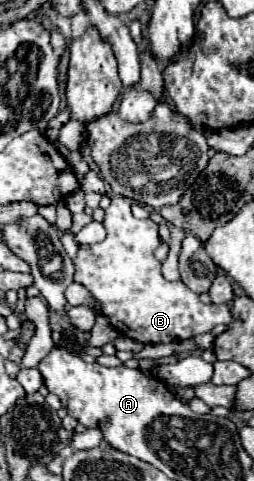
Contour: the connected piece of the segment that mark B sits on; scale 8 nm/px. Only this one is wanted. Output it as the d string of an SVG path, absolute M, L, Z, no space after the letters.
M112 196L112 204L106 208L104 226L108 236L98 244L80 244L74 258L74 280L86 286L100 302L104 318L122 334L142 344L188 340L202 332L212 330L216 324L234 322L228 304L204 304L184 282L168 282L160 272L160 262L154 258L154 250L162 238L158 224L150 218L138 220L130 212L132 200L126 196Z

